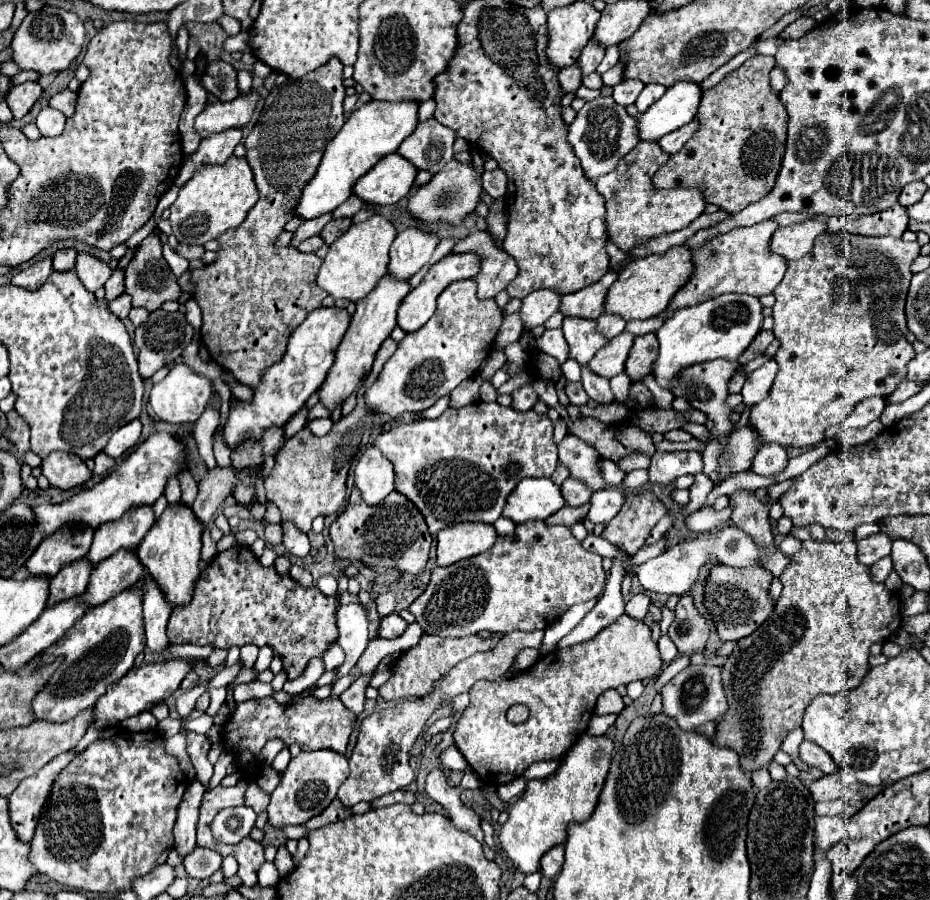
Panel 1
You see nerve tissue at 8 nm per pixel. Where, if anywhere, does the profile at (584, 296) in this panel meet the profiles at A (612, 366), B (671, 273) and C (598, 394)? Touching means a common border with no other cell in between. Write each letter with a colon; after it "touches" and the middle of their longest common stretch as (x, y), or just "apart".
A: apart
B: touches (608, 291)
C: apart

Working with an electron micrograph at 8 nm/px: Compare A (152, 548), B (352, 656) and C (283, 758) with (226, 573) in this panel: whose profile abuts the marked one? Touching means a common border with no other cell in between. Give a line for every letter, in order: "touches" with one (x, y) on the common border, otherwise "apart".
A: touches (192, 593)
B: touches (336, 623)
C: apart

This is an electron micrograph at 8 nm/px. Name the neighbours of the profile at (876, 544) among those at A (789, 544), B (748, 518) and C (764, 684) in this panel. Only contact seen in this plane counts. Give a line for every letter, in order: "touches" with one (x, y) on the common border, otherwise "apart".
A: apart
B: apart
C: touches (857, 556)

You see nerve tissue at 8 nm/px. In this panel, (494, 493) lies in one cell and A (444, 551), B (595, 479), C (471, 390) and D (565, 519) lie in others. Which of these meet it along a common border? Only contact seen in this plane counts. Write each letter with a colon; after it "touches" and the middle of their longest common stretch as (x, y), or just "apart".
A: touches (464, 522)
B: touches (557, 454)
C: touches (464, 405)
D: apart

